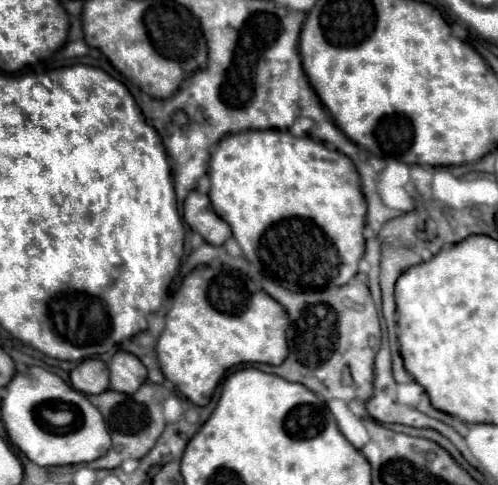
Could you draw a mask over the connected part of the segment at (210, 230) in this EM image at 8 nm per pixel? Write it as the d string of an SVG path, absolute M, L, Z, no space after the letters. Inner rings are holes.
M193 190L183 204L183 218L195 232L199 232L213 246L221 246L227 238L231 238L229 224L215 216L207 194Z

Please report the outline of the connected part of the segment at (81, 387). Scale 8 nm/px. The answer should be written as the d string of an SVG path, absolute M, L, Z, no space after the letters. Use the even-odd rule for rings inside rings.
M97 358L83 360L77 368L71 370L71 384L75 390L79 390L83 394L105 392L109 388L107 364Z

